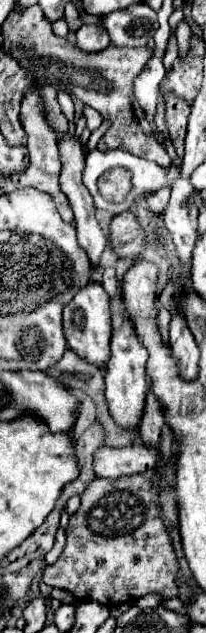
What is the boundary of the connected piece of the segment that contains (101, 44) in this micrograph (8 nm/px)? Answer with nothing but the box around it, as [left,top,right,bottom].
[77,25,109,51]

